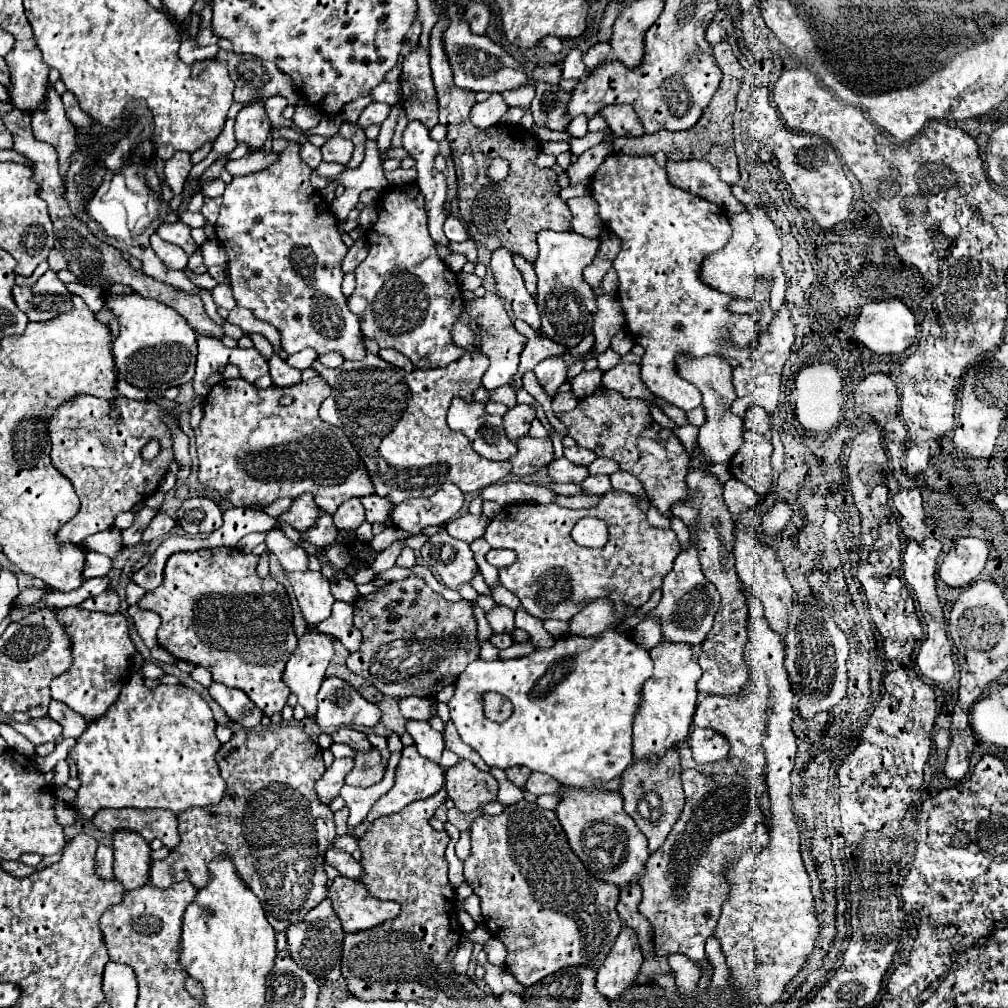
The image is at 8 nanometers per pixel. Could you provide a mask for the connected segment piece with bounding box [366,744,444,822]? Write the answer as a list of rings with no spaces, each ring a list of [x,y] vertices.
[[[412,744],[412,746],[404,748],[404,752],[402,752],[402,758],[400,758],[400,764],[398,764],[396,776],[394,776],[394,786],[384,796],[380,796],[380,800],[372,806],[372,810],[368,812],[366,818],[370,818],[374,822],[380,816],[396,814],[396,812],[400,812],[410,802],[416,802],[416,800],[424,800],[428,796],[434,796],[436,792],[442,790],[442,786],[444,786],[444,770],[440,768],[440,764],[430,762],[428,758],[420,756],[418,750],[416,750],[416,746]]]

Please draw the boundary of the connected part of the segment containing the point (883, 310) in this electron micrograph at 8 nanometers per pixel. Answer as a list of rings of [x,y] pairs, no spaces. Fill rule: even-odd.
[[[896,298],[870,302],[862,306],[854,326],[854,334],[868,350],[876,354],[900,354],[916,342],[916,320],[914,320],[914,314],[904,306],[904,302]]]

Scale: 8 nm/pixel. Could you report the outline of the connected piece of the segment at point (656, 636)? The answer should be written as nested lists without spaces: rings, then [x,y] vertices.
[[[652,616],[644,618],[644,622],[640,622],[634,632],[632,632],[634,640],[642,642],[644,648],[650,650],[650,646],[656,646],[660,640],[662,640],[662,630],[660,630],[660,622]]]

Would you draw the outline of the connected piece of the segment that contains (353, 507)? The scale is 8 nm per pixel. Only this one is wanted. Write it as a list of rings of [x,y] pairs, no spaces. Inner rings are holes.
[[[350,498],[350,502],[340,504],[332,518],[338,530],[356,530],[364,522],[364,506],[360,498]]]

